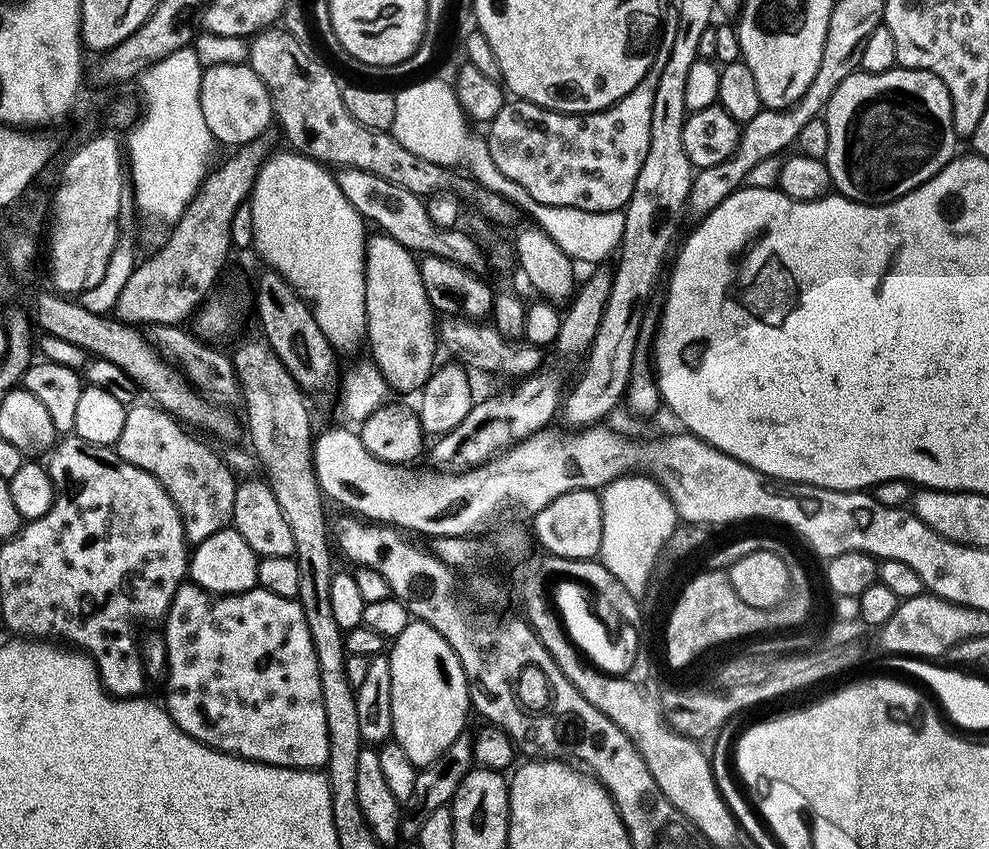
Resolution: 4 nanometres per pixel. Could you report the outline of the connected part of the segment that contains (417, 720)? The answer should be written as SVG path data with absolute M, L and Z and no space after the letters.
M413 619L394 637L387 658L392 703L391 739L406 750L406 758L410 758L412 764L432 764L462 735L470 715L469 685L462 664L446 638L418 619Z

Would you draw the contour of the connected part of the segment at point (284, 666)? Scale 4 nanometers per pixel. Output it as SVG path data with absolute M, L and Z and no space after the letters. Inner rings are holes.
M185 582L168 607L168 615L162 621L164 638L164 654L166 657L166 681L168 680L168 701L166 707L172 721L175 722L190 738L207 748L218 752L231 752L241 756L243 760L255 760L257 764L273 764L276 768L306 768L320 770L328 763L328 731L326 730L326 706L322 702L322 682L318 658L314 654L314 642L310 638L310 626L306 622L306 614L302 610L299 599L282 598L270 590L259 586L248 592L240 592L237 596L213 596L196 584Z

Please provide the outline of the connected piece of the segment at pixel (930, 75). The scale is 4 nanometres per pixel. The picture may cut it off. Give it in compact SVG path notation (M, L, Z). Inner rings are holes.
M895 67L885 72L858 70L830 94L828 107L822 118L830 130L830 146L826 163L831 187L847 200L863 204L890 204L910 194L934 174L938 174L957 155L958 137L952 117L952 99L942 82L933 72L917 68Z

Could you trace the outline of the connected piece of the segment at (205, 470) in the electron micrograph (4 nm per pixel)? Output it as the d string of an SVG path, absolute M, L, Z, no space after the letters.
M137 402L128 408L126 426L122 426L122 434L116 439L115 450L126 462L158 478L182 514L189 545L198 545L210 538L210 534L231 525L237 477L224 463L219 451L216 453L202 441L195 440L176 416L148 404Z

